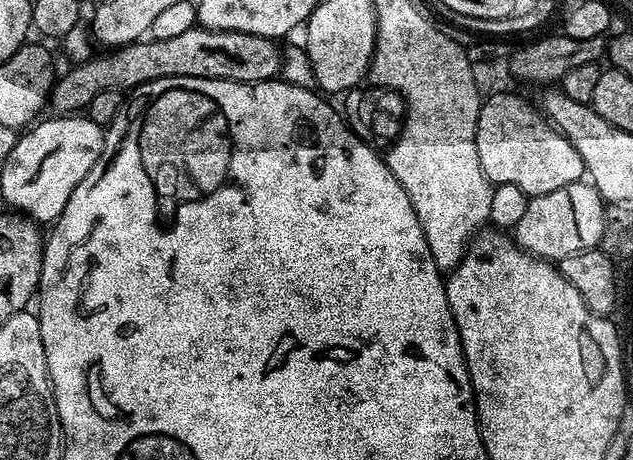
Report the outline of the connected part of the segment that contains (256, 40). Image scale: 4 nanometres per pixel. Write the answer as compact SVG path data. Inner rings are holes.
M196 27L177 35L173 39L144 39L134 41L131 45L120 45L103 54L92 55L85 61L72 64L67 74L60 76L54 82L49 94L49 105L59 115L75 115L86 110L91 101L101 91L134 91L140 85L165 79L166 77L204 77L205 79L217 79L218 81L245 81L254 83L256 81L270 81L278 78L281 73L281 49L272 38L261 35L249 35L241 31L213 31Z

